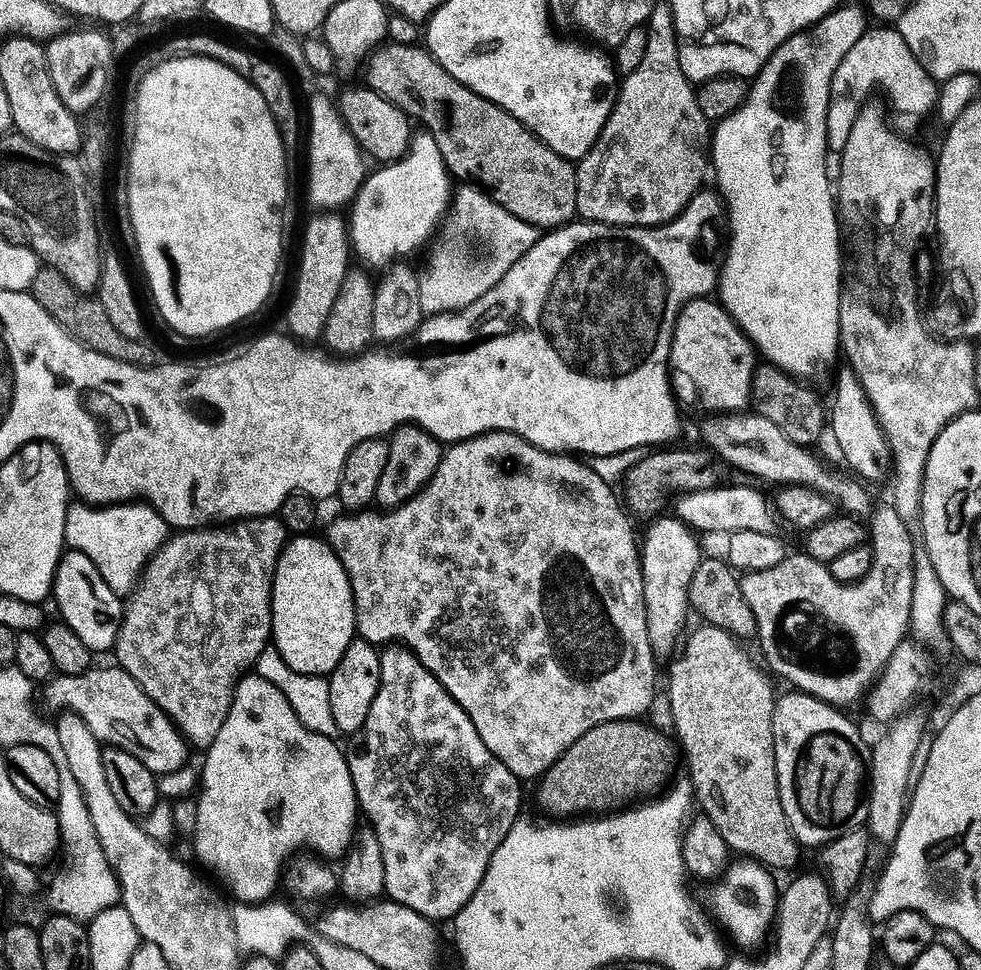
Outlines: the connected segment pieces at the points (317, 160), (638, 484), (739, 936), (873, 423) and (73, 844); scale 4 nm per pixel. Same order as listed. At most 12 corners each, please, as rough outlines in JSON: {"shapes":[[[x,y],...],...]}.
{"shapes":[[[326,94],[310,100],[308,196],[347,207],[364,153]],[[653,451],[622,479],[651,522],[677,494],[721,483],[711,451]],[[733,863],[712,892],[715,923],[740,948],[769,939],[777,877]],[[855,372],[836,380],[830,436],[861,481],[890,472],[888,440]],[[61,771],[60,835],[72,858],[52,884],[57,913],[90,922],[121,903],[120,881],[84,791]]]}

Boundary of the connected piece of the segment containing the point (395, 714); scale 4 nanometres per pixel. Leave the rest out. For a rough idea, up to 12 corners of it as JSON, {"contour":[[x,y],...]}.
{"contour":[[403,646],[348,756],[385,863],[385,893],[456,920],[521,819],[521,780],[494,776],[480,826],[412,800],[406,722],[455,698]]}

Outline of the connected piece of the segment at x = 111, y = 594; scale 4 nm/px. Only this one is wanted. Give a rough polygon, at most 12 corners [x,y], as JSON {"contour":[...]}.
{"contour":[[65,551],[52,596],[93,654],[111,653],[126,604],[86,554]]}

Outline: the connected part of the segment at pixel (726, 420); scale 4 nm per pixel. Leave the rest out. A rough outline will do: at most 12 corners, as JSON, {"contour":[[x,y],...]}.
{"contour":[[712,414],[700,428],[721,461],[775,486],[813,488],[871,517],[859,479],[831,472],[759,414]]}

